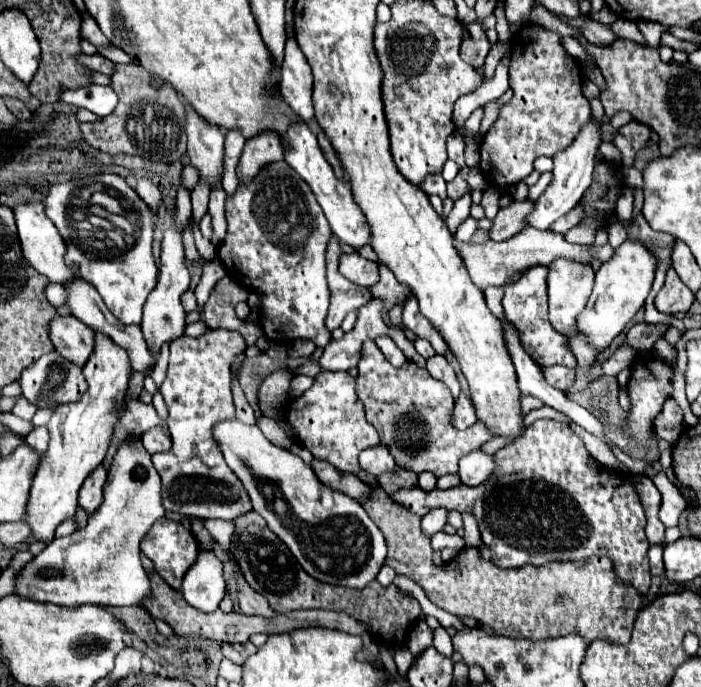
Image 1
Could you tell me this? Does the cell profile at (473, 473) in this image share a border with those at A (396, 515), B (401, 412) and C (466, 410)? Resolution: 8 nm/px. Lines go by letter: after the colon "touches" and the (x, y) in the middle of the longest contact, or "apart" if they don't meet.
A: apart
B: touches (463, 457)
C: apart

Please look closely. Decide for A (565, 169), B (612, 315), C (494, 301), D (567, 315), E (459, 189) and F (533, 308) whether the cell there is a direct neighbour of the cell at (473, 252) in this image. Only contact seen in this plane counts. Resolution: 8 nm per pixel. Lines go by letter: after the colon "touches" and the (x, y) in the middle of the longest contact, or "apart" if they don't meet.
A: touches (536, 228)
B: touches (609, 257)
C: touches (493, 286)
D: touches (570, 259)
E: apart
F: touches (538, 265)

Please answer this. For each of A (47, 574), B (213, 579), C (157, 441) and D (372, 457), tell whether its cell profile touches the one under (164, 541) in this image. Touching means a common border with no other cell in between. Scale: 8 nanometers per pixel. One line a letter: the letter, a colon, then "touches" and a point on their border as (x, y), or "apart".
A: touches (148, 531)
B: touches (188, 570)
C: apart
D: apart

